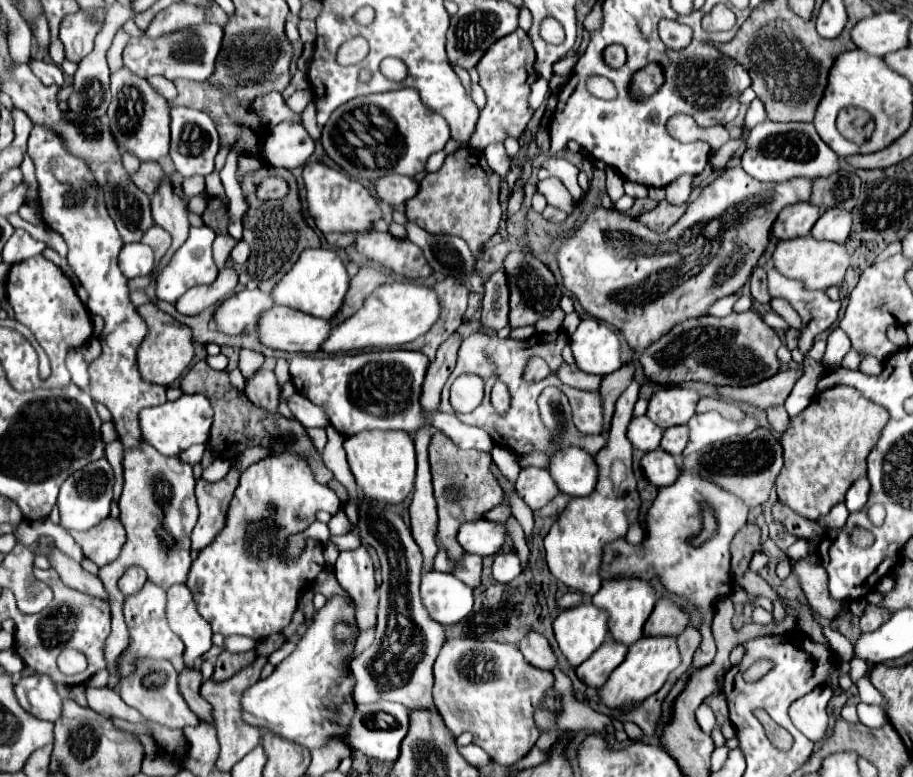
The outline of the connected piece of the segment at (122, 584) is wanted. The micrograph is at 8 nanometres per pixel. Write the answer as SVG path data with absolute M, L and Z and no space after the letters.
M128 567L124 571L124 575L118 579L118 587L128 597L128 595L140 591L144 581L146 581L146 571L142 567Z

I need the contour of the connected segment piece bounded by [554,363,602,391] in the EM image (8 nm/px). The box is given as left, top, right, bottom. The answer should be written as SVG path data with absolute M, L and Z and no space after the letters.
M562 363L554 375L564 383L564 385L570 385L574 389L584 389L584 391L596 391L596 387L600 387L600 379L602 377L596 377L596 375L588 375L584 371L580 371L576 365L570 365L570 363Z

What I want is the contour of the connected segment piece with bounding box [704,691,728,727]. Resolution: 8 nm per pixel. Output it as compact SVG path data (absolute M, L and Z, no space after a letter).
M716 691L716 693L708 695L708 697L704 699L704 703L710 705L712 711L714 711L714 715L716 715L716 727L720 727L722 723L728 721L728 707L726 707L726 699L724 699L722 693Z

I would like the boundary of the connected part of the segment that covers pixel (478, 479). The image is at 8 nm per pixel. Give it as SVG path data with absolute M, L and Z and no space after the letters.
M436 431L432 435L430 447L430 471L432 471L432 483L434 483L434 497L438 503L438 539L442 547L448 551L452 559L458 559L464 555L464 549L460 543L456 543L456 531L466 521L480 519L488 509L494 509L502 503L504 491L500 489L496 477L490 473L490 453L476 451L476 449L460 449L450 437L446 437L442 431Z

